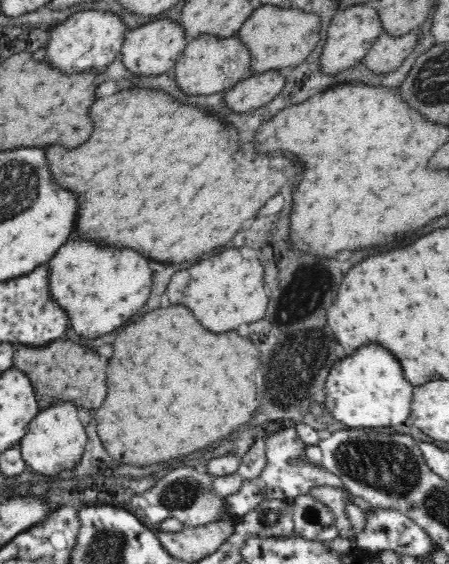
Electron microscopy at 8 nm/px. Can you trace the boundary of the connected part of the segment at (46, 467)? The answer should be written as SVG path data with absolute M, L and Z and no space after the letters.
M62 401L37 412L33 417L33 423L29 423L27 435L21 439L21 447L17 447L21 449L22 458L26 461L28 469L35 473L55 475L57 471L71 469L75 463L79 463L85 443L85 427L77 417L77 407L72 402Z

